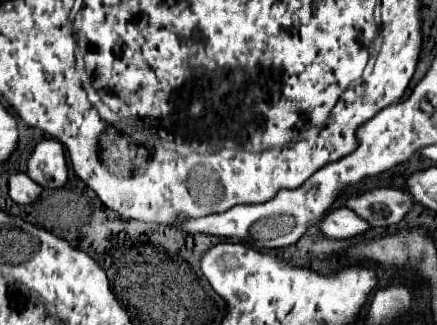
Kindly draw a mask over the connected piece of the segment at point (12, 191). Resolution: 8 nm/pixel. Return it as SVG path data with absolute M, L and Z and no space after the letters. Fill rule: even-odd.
M25 172L9 176L9 196L17 204L31 204L41 194L41 186L35 184Z

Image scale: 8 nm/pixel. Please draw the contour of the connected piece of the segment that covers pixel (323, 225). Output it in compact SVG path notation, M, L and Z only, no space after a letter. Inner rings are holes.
M337 208L327 212L321 220L317 220L317 226L327 238L337 238L337 240L353 238L369 228L367 222L359 220L355 212L351 212L349 208Z

